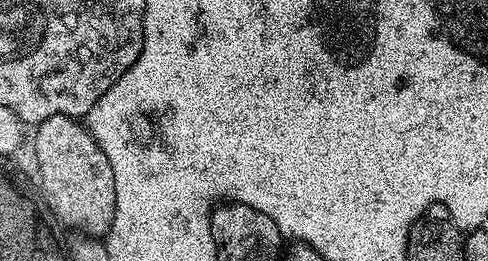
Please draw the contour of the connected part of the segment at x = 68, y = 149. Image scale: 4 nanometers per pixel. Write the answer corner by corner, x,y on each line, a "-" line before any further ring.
54,115
39,131
38,156
39,170
42,171
43,190
50,199
51,206
58,212
59,218
67,223
75,224
85,231
107,231
109,218
115,216
115,186
113,185
113,169
109,165
109,157
78,118
69,115

